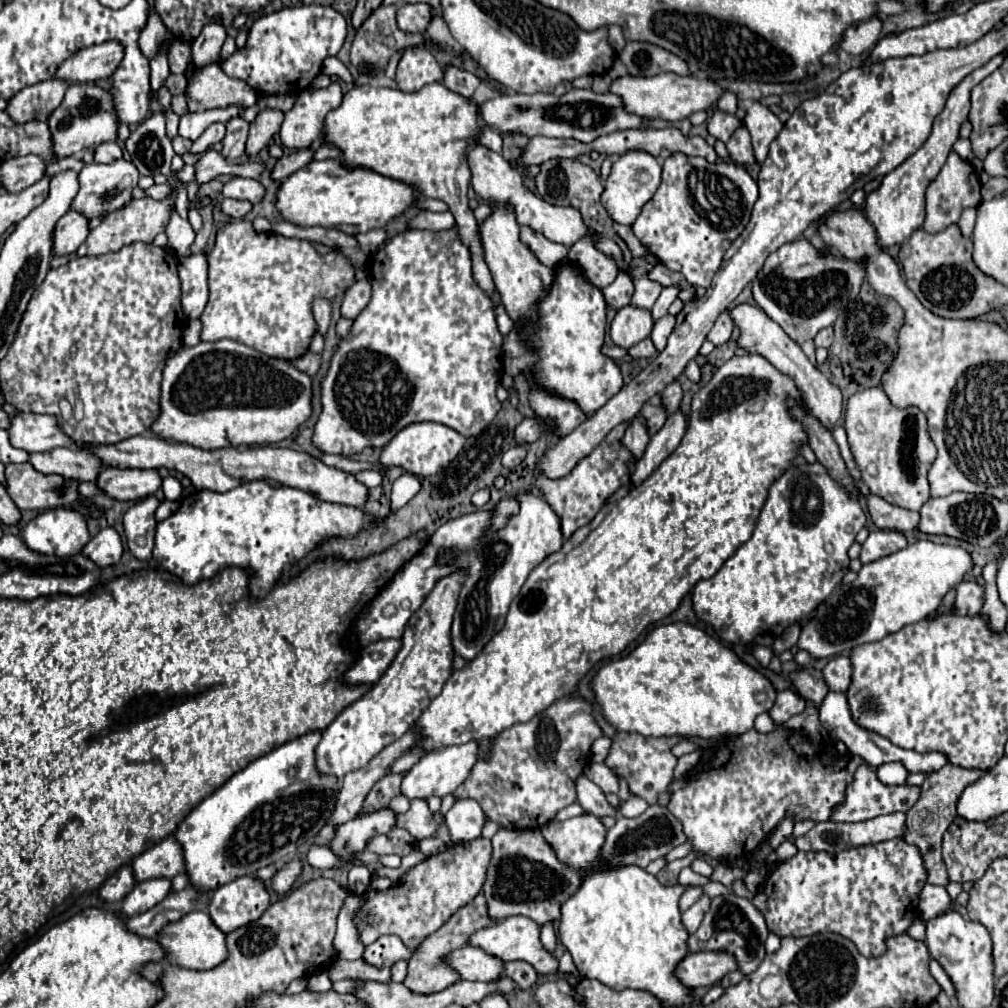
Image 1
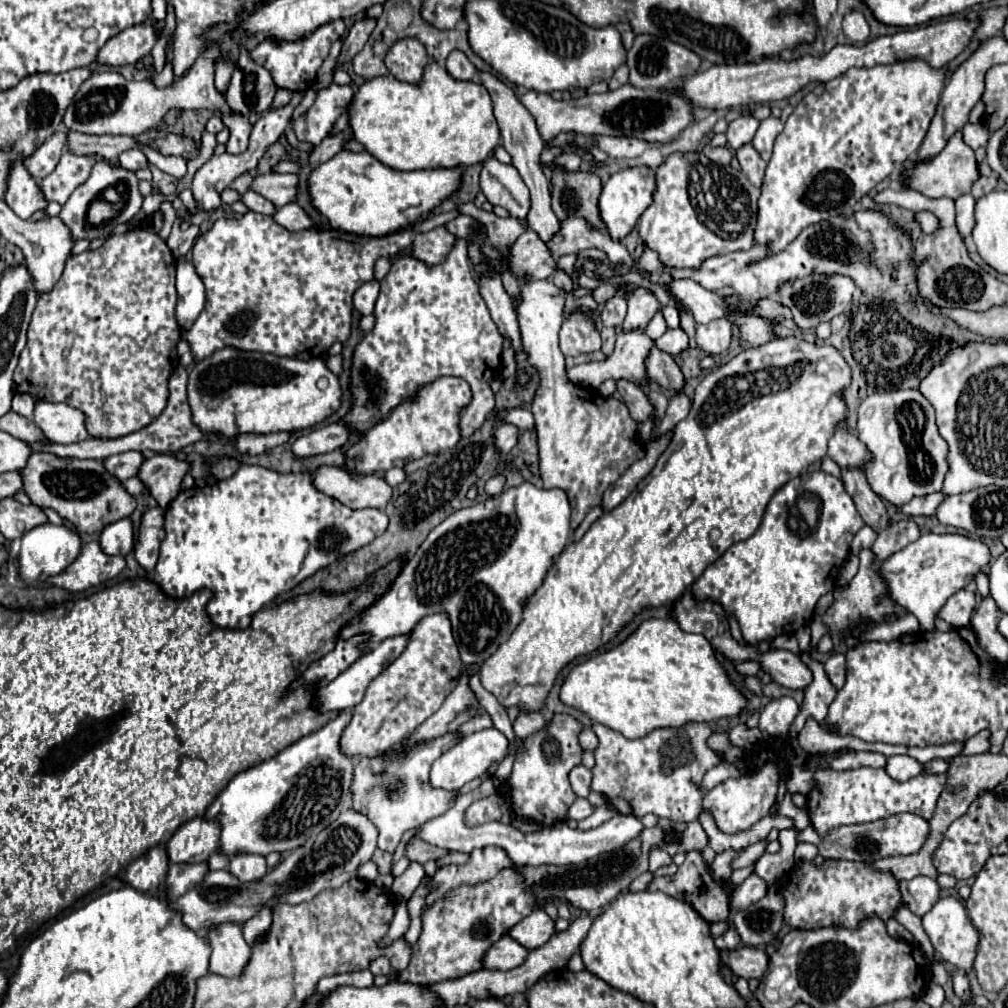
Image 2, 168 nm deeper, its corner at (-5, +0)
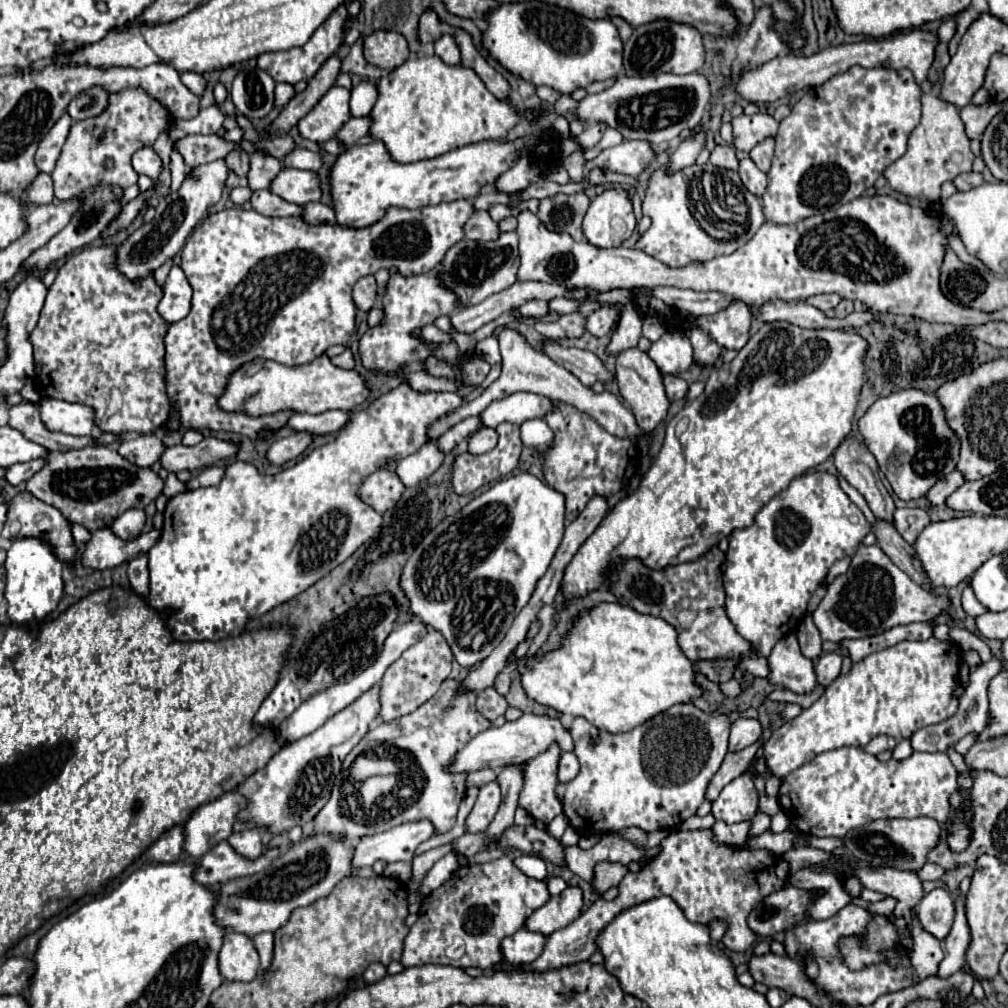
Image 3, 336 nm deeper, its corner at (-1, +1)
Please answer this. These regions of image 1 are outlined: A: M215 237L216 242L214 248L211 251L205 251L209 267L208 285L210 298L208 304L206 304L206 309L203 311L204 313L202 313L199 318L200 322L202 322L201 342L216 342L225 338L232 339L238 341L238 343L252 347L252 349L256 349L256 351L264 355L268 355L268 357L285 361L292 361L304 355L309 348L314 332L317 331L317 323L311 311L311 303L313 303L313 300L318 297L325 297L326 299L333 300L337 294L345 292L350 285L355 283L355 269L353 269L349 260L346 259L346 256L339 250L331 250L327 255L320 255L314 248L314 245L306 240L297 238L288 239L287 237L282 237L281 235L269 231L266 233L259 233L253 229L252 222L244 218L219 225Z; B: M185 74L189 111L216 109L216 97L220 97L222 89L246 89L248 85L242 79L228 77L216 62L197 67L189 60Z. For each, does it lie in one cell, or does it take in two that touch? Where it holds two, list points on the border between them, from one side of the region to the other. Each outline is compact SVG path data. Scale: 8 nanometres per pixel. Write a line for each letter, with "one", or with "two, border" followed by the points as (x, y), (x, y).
A: one
B: one

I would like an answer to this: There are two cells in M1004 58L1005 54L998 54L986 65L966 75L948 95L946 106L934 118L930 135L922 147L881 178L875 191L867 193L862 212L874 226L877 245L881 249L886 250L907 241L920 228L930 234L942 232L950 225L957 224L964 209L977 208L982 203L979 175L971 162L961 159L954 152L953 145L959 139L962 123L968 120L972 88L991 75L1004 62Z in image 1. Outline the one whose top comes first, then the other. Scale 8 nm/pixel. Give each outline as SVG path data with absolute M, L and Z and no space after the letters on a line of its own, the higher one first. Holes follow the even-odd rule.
M998 54L986 65L979 67L966 75L954 89L952 89L946 106L934 118L933 126L926 142L918 151L908 157L902 165L887 173L881 178L881 183L875 191L867 193L862 208L863 215L874 226L877 235L877 245L881 249L899 245L907 241L914 231L922 228L925 221L926 188L939 175L942 166L946 163L948 154L953 150L953 145L959 139L959 131L964 121L968 120L971 109L971 91L985 77L991 75L995 69L1004 62L1005 54Z
M951 150L939 175L926 188L925 221L922 224L926 233L942 232L950 225L957 224L964 209L979 207L983 201L981 183L979 175L974 170L971 162L961 159L954 150Z

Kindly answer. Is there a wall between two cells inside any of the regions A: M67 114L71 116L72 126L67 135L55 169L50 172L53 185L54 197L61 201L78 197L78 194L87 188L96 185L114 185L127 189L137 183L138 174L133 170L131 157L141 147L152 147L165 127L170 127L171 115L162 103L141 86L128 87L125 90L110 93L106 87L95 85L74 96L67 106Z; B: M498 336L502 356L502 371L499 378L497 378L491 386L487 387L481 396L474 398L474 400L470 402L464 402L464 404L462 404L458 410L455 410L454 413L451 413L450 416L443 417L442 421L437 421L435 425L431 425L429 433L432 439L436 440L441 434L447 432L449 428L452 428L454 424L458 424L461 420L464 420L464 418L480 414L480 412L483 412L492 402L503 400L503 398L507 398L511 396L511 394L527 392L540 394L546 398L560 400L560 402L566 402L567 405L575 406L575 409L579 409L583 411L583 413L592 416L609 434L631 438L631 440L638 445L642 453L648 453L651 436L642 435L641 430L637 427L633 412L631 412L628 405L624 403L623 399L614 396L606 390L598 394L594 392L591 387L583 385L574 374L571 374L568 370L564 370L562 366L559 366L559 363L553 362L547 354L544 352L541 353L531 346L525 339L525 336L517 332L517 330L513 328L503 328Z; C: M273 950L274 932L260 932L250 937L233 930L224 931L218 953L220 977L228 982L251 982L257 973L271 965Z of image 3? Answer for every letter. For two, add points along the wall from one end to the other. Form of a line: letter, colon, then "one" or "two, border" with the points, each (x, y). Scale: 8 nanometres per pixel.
A: two, border (110, 93), (108, 106), (96, 117), (72, 123)
B: one
C: two, border (252, 937), (252, 943), (259, 958), (260, 970)

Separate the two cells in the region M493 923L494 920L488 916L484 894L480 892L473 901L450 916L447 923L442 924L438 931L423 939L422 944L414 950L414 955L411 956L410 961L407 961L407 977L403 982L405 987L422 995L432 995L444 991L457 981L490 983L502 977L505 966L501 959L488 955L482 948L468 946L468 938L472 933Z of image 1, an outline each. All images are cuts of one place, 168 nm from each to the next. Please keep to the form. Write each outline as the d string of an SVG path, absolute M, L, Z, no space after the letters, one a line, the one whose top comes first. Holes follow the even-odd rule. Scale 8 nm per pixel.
M480 892L474 897L473 901L470 901L462 909L450 916L447 923L442 924L438 931L423 939L422 944L419 944L418 948L414 950L414 955L411 956L410 961L407 961L407 977L403 982L405 987L422 995L432 995L432 993L444 991L451 984L457 982L457 971L453 971L453 968L448 968L441 960L446 954L461 949L461 947L467 947L468 938L472 933L493 923L495 923L494 920L488 916L484 894Z
M461 947L446 954L441 960L457 971L458 981L494 982L503 975L504 963L497 956L488 955L479 947Z

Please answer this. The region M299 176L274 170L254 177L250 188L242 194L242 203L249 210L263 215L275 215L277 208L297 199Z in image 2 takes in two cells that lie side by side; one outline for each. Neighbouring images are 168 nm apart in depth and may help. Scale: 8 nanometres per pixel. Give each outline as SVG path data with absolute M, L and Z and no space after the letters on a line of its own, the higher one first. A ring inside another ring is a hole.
M272 170L265 175L256 175L250 189L279 208L287 205L287 203L295 202L298 185L299 176L297 174L281 174Z
M250 188L242 194L242 201L249 210L255 211L255 213L272 216L277 211L277 207L271 201Z

